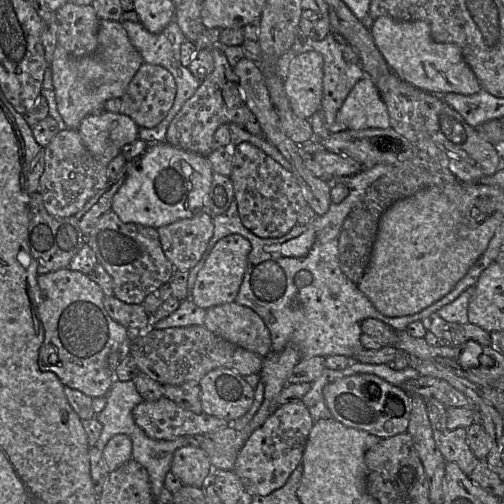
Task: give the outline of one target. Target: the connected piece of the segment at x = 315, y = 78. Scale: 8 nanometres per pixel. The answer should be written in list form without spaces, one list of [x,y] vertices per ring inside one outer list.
[[[301,49],[290,63],[284,89],[299,118],[309,120],[321,107],[323,63],[322,55],[312,49]]]

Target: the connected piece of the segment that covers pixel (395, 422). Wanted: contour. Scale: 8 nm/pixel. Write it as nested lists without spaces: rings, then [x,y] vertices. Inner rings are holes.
[[[356,374],[338,379],[323,389],[324,401],[332,419],[380,439],[407,432],[411,411],[410,395],[372,374]]]

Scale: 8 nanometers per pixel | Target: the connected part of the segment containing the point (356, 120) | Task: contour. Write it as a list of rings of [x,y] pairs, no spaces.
[[[368,74],[352,88],[339,109],[336,120],[346,130],[391,128],[387,106]]]

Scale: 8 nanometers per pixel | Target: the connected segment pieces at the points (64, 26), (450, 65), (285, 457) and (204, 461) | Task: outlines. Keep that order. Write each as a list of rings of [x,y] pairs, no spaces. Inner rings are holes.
[[[67,2],[55,11],[55,17],[58,45],[68,54],[82,57],[96,51],[101,20],[91,5]]]
[[[380,16],[370,29],[375,45],[392,71],[403,81],[423,91],[445,95],[473,95],[482,87],[466,63],[460,47],[454,43],[439,43],[431,35],[431,27],[423,20],[399,21]]]
[[[299,401],[276,408],[249,436],[238,453],[233,471],[250,495],[266,496],[285,485],[302,461],[313,424],[308,409]]]
[[[185,446],[174,452],[170,472],[183,485],[203,488],[211,478],[213,467],[202,449]]]

